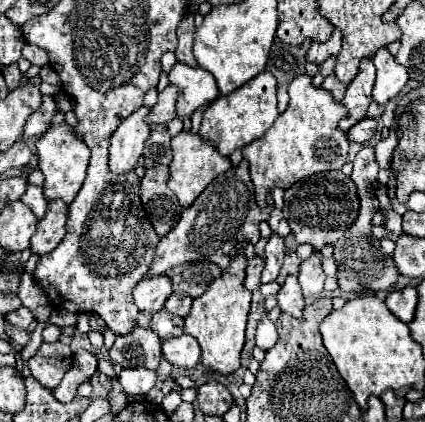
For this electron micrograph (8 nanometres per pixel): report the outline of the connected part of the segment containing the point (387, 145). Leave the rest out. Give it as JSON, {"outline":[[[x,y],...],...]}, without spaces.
{"outline":[[[393,122],[390,128],[390,134],[387,139],[381,139],[377,145],[375,145],[375,161],[379,167],[383,169],[389,169],[391,167],[391,153],[393,149],[397,147],[397,122]]]}

